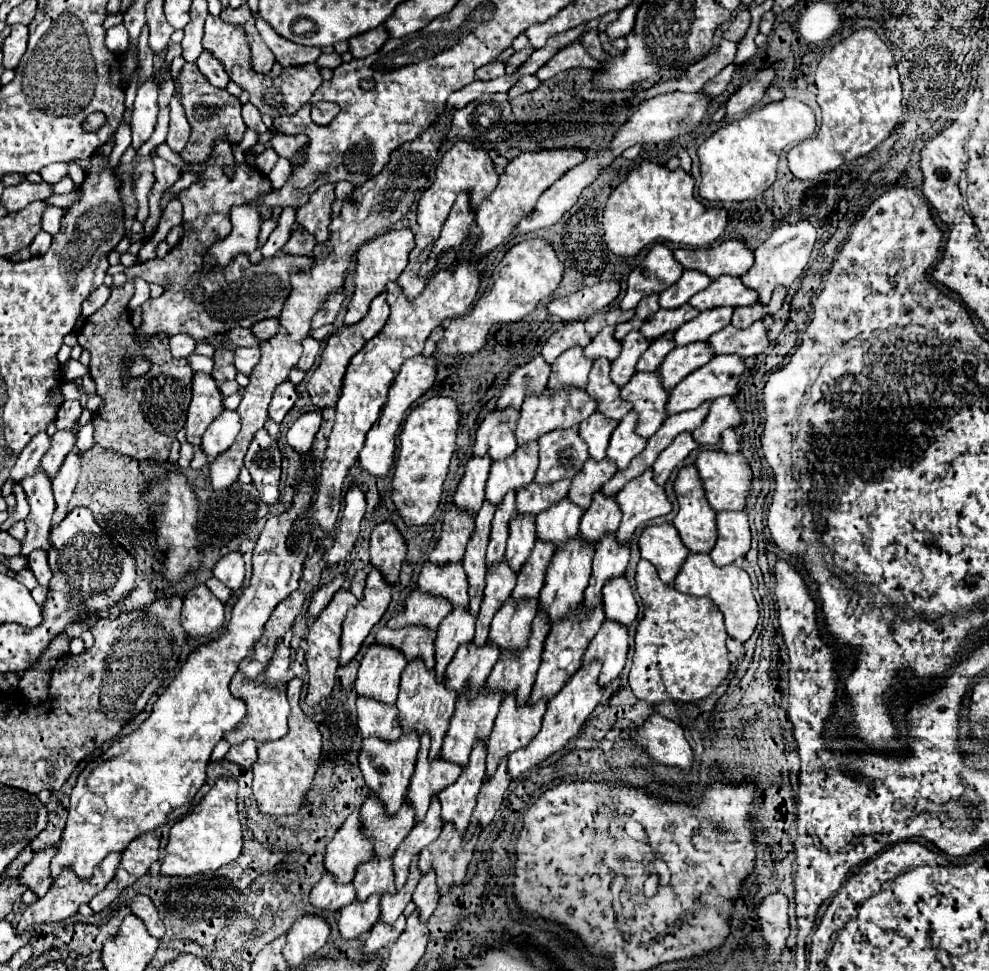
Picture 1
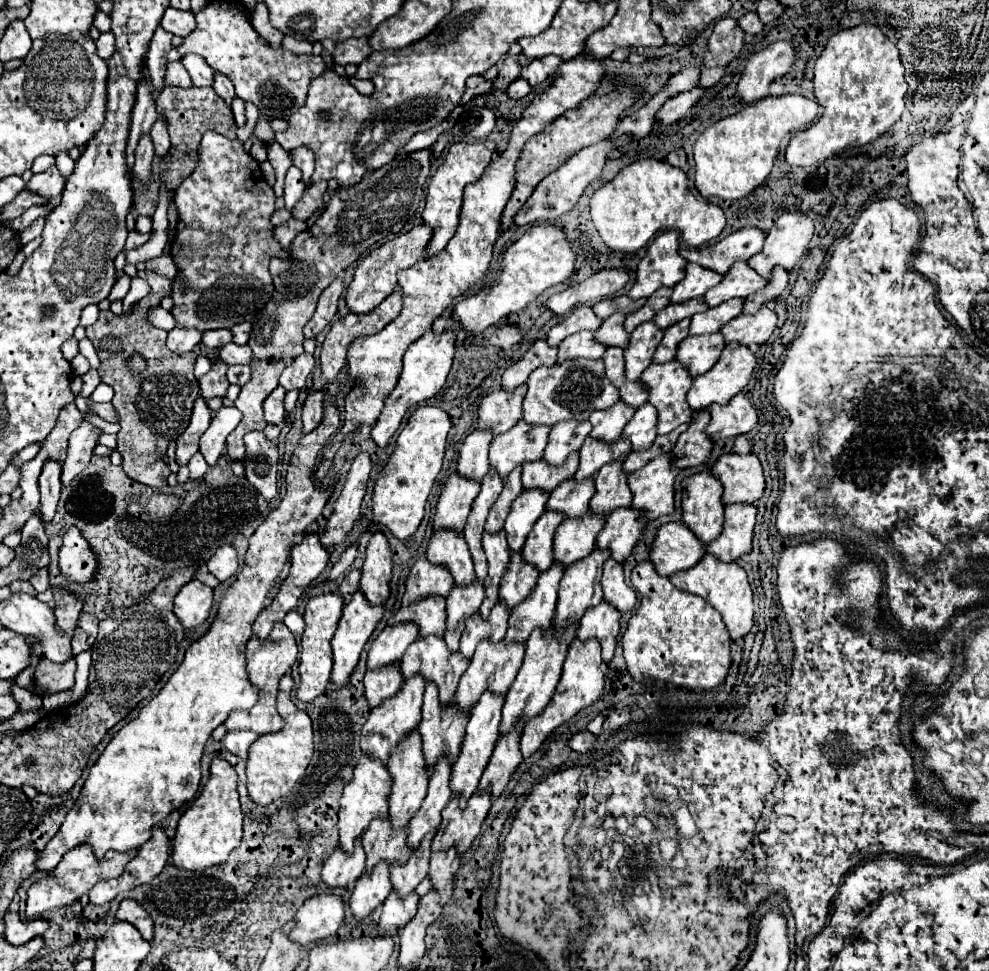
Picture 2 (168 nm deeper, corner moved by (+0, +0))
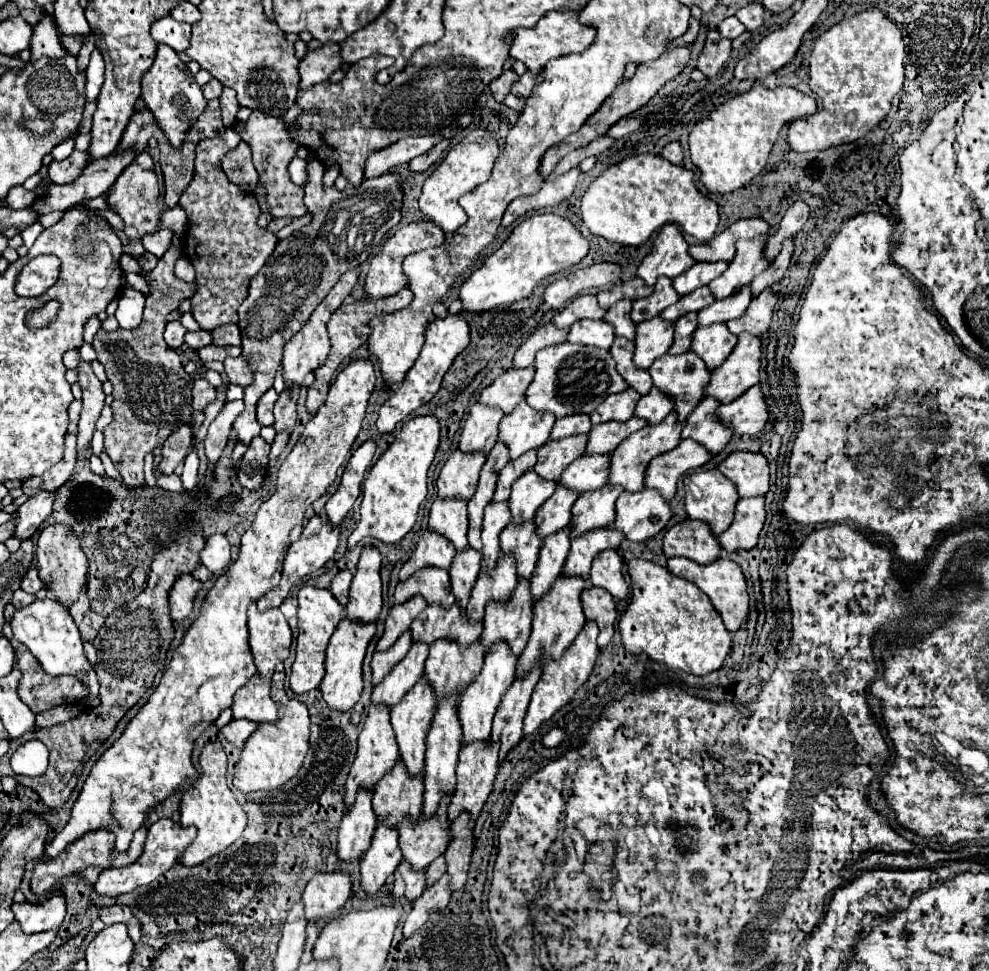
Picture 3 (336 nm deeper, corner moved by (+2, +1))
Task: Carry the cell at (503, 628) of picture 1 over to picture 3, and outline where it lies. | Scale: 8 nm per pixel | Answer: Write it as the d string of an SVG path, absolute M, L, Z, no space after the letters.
M526 521L520 525L508 523L500 535L502 551L512 553L516 557L520 579L530 579L538 561L540 545L542 545L542 539L536 533L534 521Z

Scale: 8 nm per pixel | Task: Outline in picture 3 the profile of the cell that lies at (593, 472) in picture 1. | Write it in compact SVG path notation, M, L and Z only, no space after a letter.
M632 417L630 421L626 423L618 423L618 421L610 421L610 423L600 423L600 425L594 425L592 431L590 431L590 441L588 441L588 447L586 447L586 453L588 455L594 455L594 453L612 453L628 435L632 435L634 431L646 427L648 423L640 417Z

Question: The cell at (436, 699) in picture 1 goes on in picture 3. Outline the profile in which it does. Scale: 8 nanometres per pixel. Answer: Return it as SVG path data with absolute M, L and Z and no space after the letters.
M434 603L414 619L410 631L414 641L424 641L428 645L440 637L452 637L458 643L470 645L482 635L482 621L472 623L466 615L462 615L458 603L452 603L450 609Z

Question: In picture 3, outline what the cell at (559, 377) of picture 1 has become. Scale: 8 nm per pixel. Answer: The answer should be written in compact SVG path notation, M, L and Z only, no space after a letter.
M578 319L568 333L570 343L582 343L602 349L608 349L614 337L614 327L604 319Z

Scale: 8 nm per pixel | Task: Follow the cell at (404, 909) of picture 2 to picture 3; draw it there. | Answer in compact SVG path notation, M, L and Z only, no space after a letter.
M406 859L400 861L400 865L394 871L394 899L408 899L414 901L422 895L426 889L426 869L414 869Z

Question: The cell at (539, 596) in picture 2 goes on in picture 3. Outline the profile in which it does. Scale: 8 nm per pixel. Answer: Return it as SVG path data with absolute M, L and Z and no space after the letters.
M570 525L544 539L540 549L540 559L530 579L532 595L536 601L550 589L554 579L562 573L568 551L570 551Z

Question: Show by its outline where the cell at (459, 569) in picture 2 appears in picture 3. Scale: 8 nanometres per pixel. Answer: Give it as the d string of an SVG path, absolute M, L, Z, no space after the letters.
M436 497L430 507L428 529L446 535L446 539L450 539L458 551L466 549L468 545L466 501L460 497L448 497L448 499Z

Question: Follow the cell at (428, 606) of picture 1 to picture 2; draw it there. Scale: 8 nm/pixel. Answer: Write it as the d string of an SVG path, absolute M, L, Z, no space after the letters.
M424 556L416 560L412 566L408 580L406 580L406 592L402 598L402 606L410 606L422 598L428 596L442 596L446 598L452 590L452 576L444 572L444 568L436 568L434 564L428 564Z

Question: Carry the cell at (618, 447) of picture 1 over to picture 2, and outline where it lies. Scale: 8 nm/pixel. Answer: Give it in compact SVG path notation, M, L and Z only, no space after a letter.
M642 404L632 420L626 424L622 438L628 438L632 442L634 452L644 452L652 446L656 438L656 410L652 404Z

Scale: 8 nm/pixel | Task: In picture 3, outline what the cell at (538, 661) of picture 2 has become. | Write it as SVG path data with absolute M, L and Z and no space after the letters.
M558 575L558 579L554 581L554 585L550 587L548 593L544 593L536 603L534 603L534 621L532 621L532 635L530 641L524 649L524 653L518 657L518 667L516 667L516 675L524 675L526 671L530 671L530 667L534 665L534 661L540 657L540 653L544 653L544 663L548 663L550 659L560 657L566 647L576 639L578 631L582 629L582 625L586 623L584 611L580 607L580 593L586 587L584 579L580 579L578 575Z

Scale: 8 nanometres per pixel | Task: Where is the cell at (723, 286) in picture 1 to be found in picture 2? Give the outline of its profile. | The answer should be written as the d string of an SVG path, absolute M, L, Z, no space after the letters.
M746 262L734 264L728 274L724 274L722 282L714 288L710 288L704 294L704 302L714 308L726 300L732 298L746 298L754 292L760 292L766 286L766 280L758 276Z

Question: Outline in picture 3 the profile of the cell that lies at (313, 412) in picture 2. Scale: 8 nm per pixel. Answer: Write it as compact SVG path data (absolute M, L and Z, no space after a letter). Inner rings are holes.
M400 289L396 295L390 295L386 299L360 299L360 301L354 301L354 303L348 303L348 305L340 305L334 313L332 313L332 319L328 323L328 335L330 335L330 341L332 341L332 349L330 349L330 355L326 359L326 363L318 367L314 371L315 382L313 385L308 387L306 407L314 408L314 411L310 411L312 415L318 411L318 407L324 403L328 395L327 386L322 383L330 383L332 377L334 377L334 372L338 369L339 365L352 353L356 351L362 343L366 343L366 339L370 337L372 333L372 327L370 327L370 321L373 317L378 317L380 315L385 315L386 313L392 313L392 311L398 311L398 309L404 309L410 301L412 301L412 291L410 289ZM324 375L324 377L322 377ZM325 381L325 382L321 382ZM322 394L322 395L321 395Z

